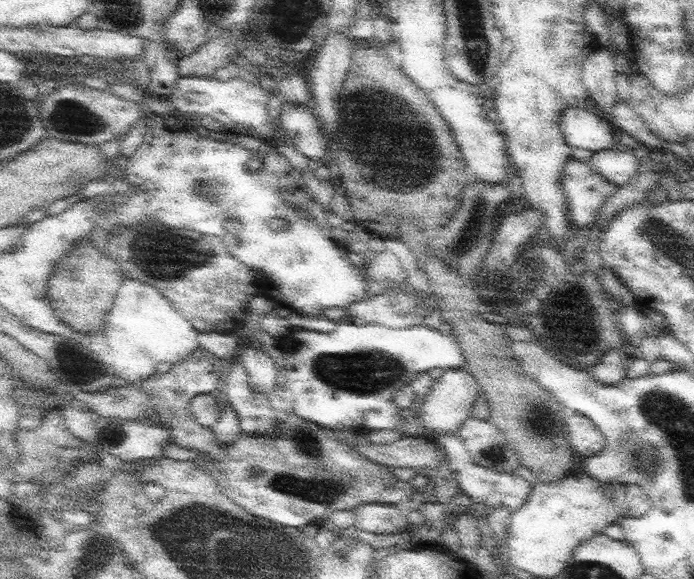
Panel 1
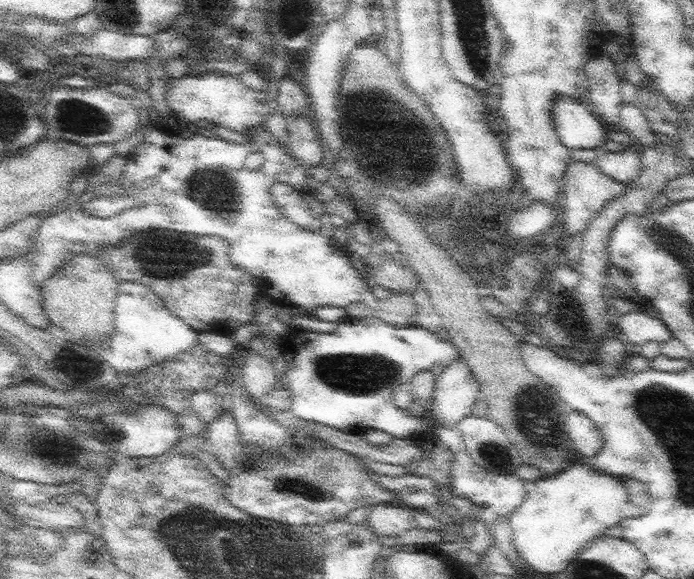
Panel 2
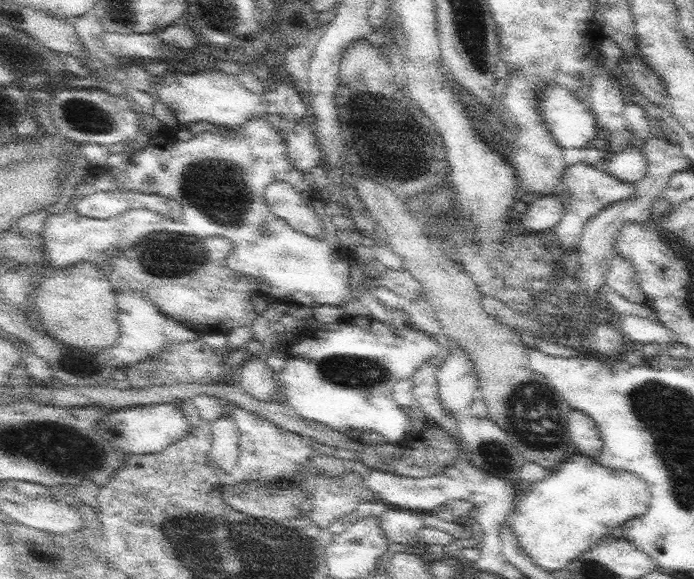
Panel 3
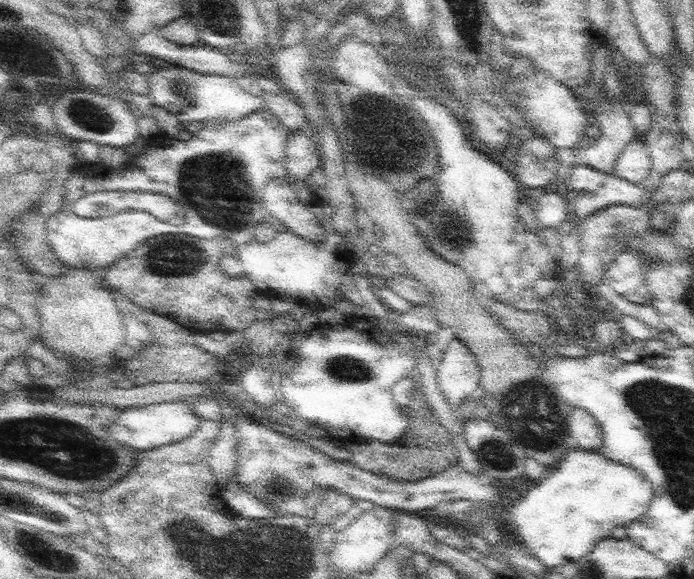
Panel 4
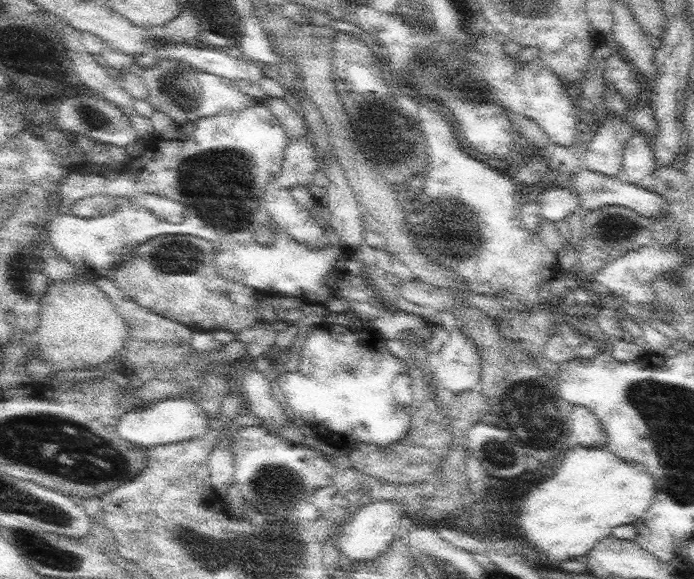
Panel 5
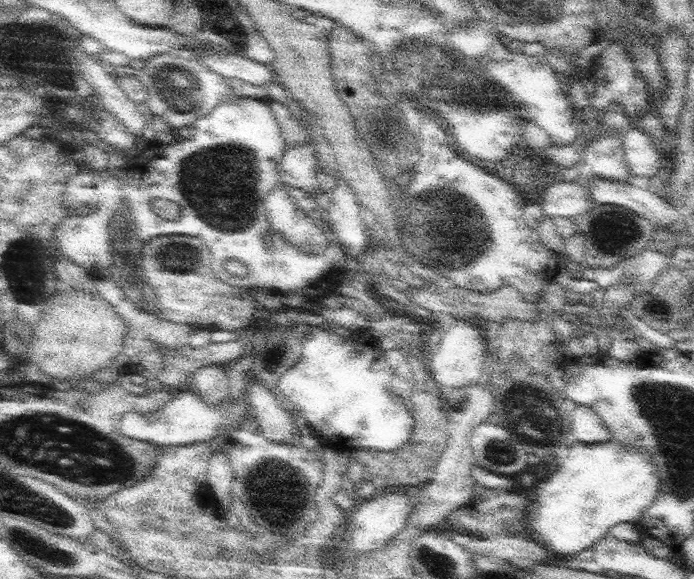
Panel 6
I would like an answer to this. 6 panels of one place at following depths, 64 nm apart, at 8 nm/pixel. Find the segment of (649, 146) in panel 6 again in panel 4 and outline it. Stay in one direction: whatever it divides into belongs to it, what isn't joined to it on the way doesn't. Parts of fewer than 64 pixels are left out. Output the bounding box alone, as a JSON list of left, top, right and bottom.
[614,136,651,184]

